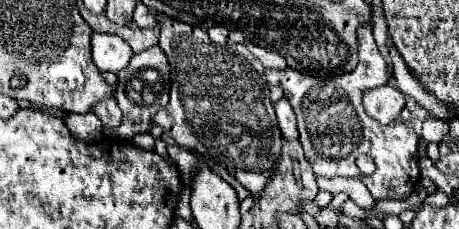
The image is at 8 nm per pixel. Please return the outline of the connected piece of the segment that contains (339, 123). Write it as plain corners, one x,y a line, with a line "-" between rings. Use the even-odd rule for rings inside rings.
372,22
358,30
360,40
360,62
356,70
334,76
334,78
314,78
300,74
292,68
286,70
266,70
266,80
270,84
278,84
284,90
284,96
290,100
296,116
298,116
298,132
304,154
312,164
316,174
326,178
334,176
360,176
358,166
354,164
358,154
370,154
376,164
376,174
364,178
366,188
376,200
404,200
418,186
420,166
416,158
418,136
414,128
406,122
392,122
384,126
372,120
364,106
362,94
368,88
382,86
390,80
386,60
378,52
378,46
372,36

